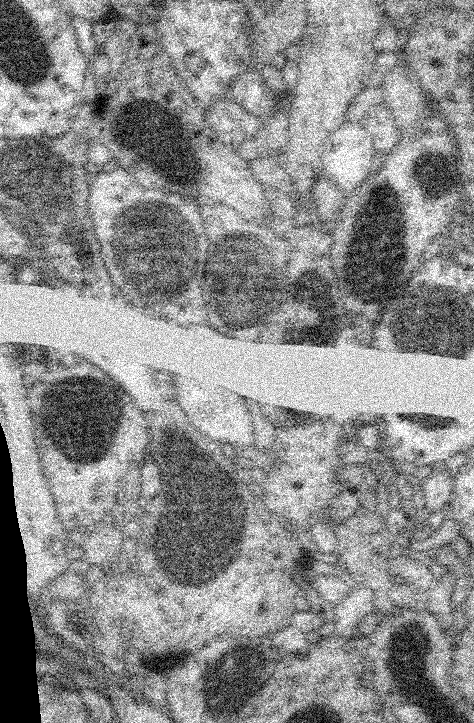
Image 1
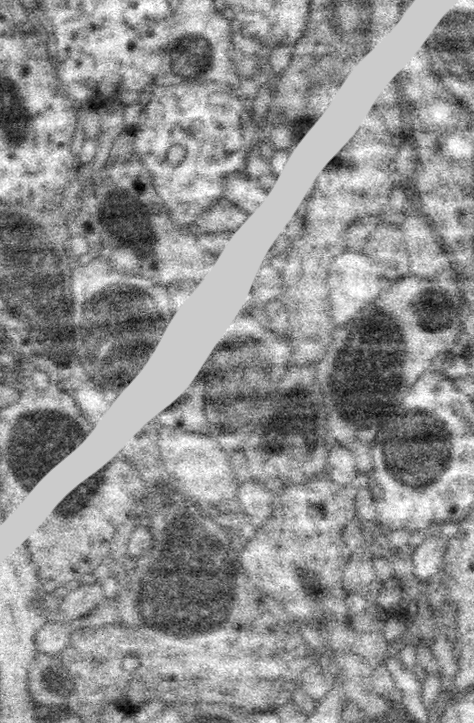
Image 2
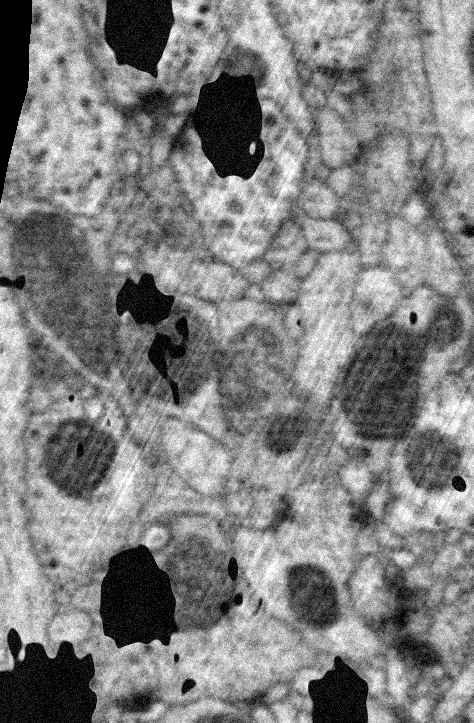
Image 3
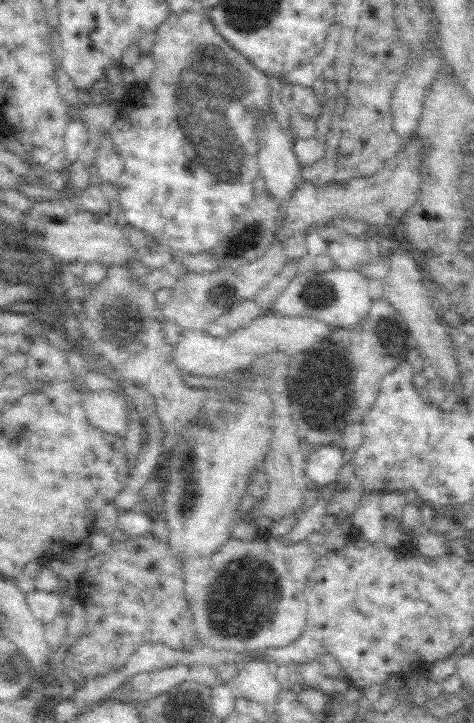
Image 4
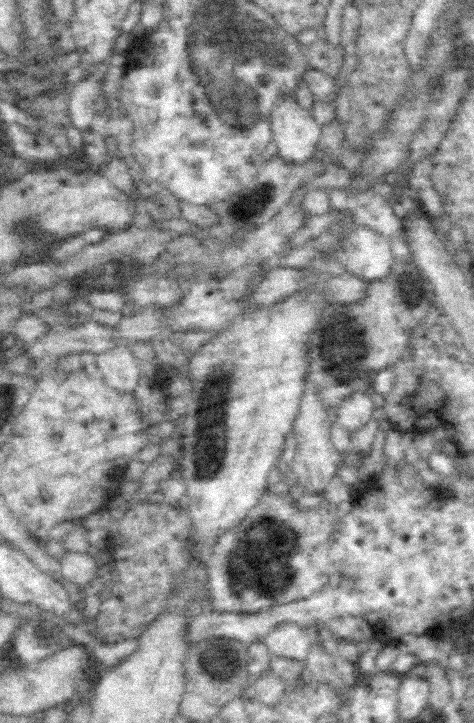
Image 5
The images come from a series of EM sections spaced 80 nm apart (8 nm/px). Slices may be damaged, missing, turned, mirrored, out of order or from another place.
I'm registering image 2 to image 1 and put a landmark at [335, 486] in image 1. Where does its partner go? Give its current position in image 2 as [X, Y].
[326, 549]

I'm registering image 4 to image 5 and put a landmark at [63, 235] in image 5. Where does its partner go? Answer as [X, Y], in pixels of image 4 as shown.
[48, 274]

